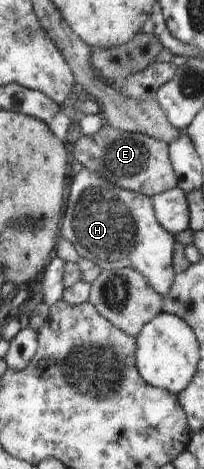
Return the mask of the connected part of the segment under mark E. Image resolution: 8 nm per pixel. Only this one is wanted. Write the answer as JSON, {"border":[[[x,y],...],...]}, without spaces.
{"border":[[[99,113],[99,117],[104,121],[103,127],[91,136],[83,135],[72,145],[73,159],[77,159],[89,173],[98,173],[103,179],[121,189],[143,193],[146,196],[153,197],[178,187],[168,144],[145,134],[115,129],[105,122],[103,113]]]}

